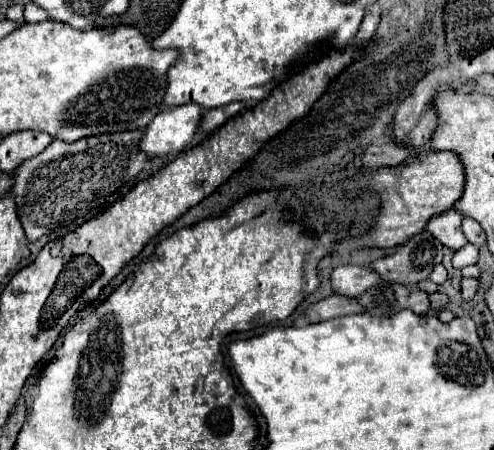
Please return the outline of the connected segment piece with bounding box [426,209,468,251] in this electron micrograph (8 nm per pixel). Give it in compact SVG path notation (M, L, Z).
M450 209L450 211L444 211L436 217L432 217L432 221L428 223L428 231L446 247L458 251L462 249L468 241L460 229L460 223L462 223L462 215L456 211L456 209Z

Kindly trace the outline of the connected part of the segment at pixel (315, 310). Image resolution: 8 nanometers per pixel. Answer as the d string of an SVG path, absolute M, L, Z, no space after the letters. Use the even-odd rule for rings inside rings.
M330 295L330 297L310 305L306 311L306 315L312 323L320 323L320 321L334 319L340 315L350 315L350 313L364 313L364 305L360 305L358 299L344 297L344 295Z

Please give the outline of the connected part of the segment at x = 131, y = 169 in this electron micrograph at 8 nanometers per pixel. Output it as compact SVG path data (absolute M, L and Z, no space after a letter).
M136 129L122 131L118 137L94 135L74 143L54 139L44 153L24 161L20 169L14 169L12 193L26 239L38 241L54 229L56 237L60 237L124 197L124 193L136 185L138 175L148 161L148 155L138 149L142 135L144 133Z

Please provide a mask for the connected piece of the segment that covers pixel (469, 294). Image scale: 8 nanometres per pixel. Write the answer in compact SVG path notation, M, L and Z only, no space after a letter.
M464 277L464 279L460 281L460 287L462 287L462 297L464 297L466 301L470 301L470 299L474 297L476 289L478 289L478 279L468 279L468 277Z

